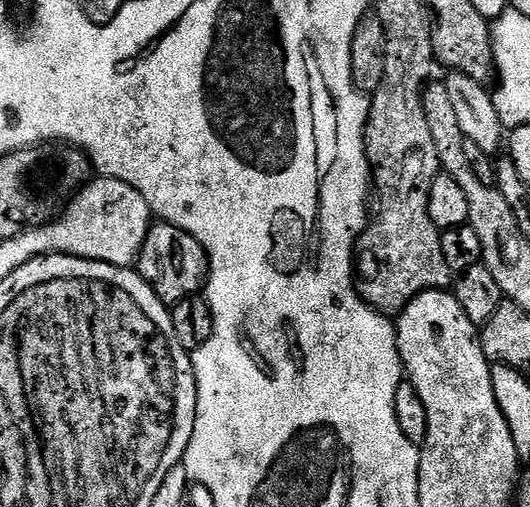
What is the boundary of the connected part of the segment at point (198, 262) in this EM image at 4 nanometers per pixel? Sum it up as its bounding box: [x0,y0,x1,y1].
[137,220,209,306]

